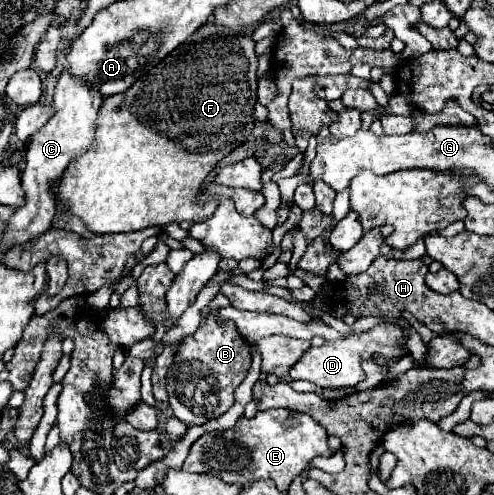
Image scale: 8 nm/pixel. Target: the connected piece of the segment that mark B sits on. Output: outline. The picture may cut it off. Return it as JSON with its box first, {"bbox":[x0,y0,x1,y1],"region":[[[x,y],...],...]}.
{"bbox":[166,311,252,425],"region":[[[216,311],[210,313],[206,321],[198,327],[198,331],[182,341],[172,367],[166,375],[168,389],[168,405],[174,411],[174,417],[184,425],[204,425],[210,419],[218,419],[226,413],[234,403],[234,391],[248,375],[252,365],[250,343],[240,337],[234,323],[218,325]]]}

